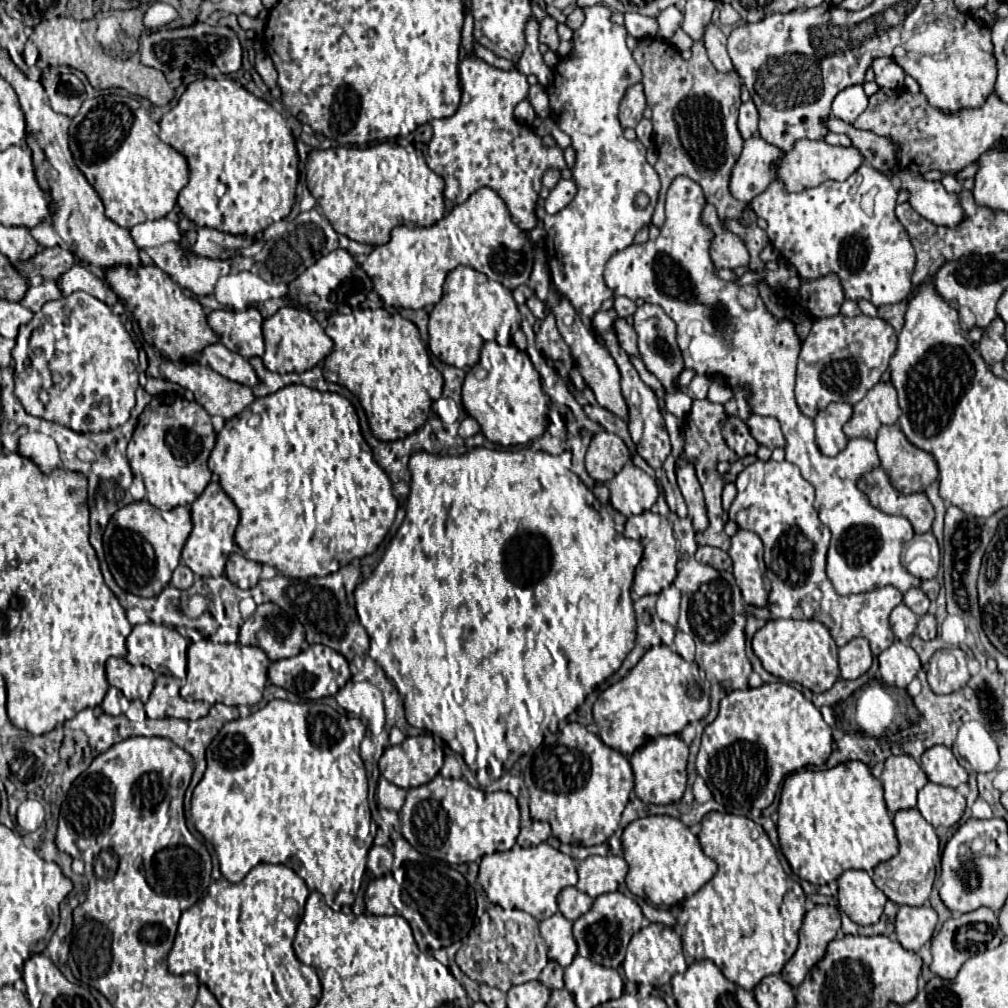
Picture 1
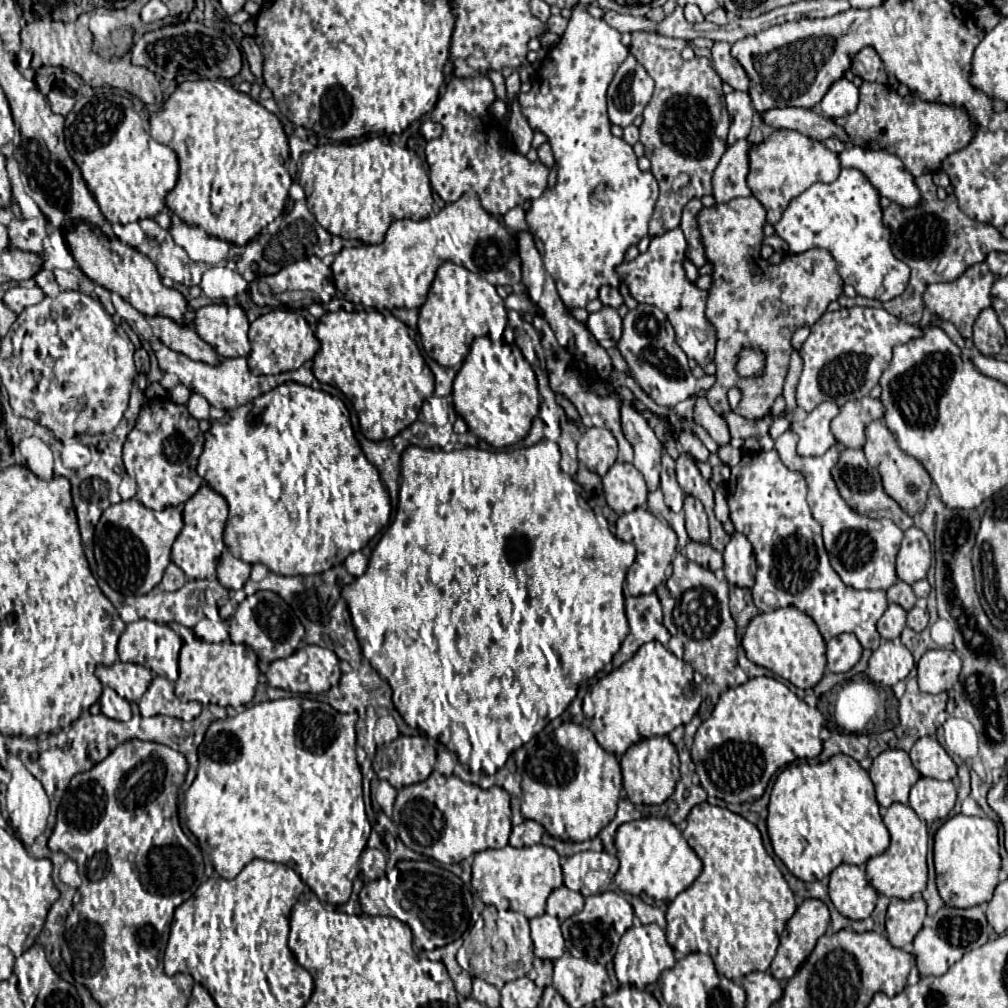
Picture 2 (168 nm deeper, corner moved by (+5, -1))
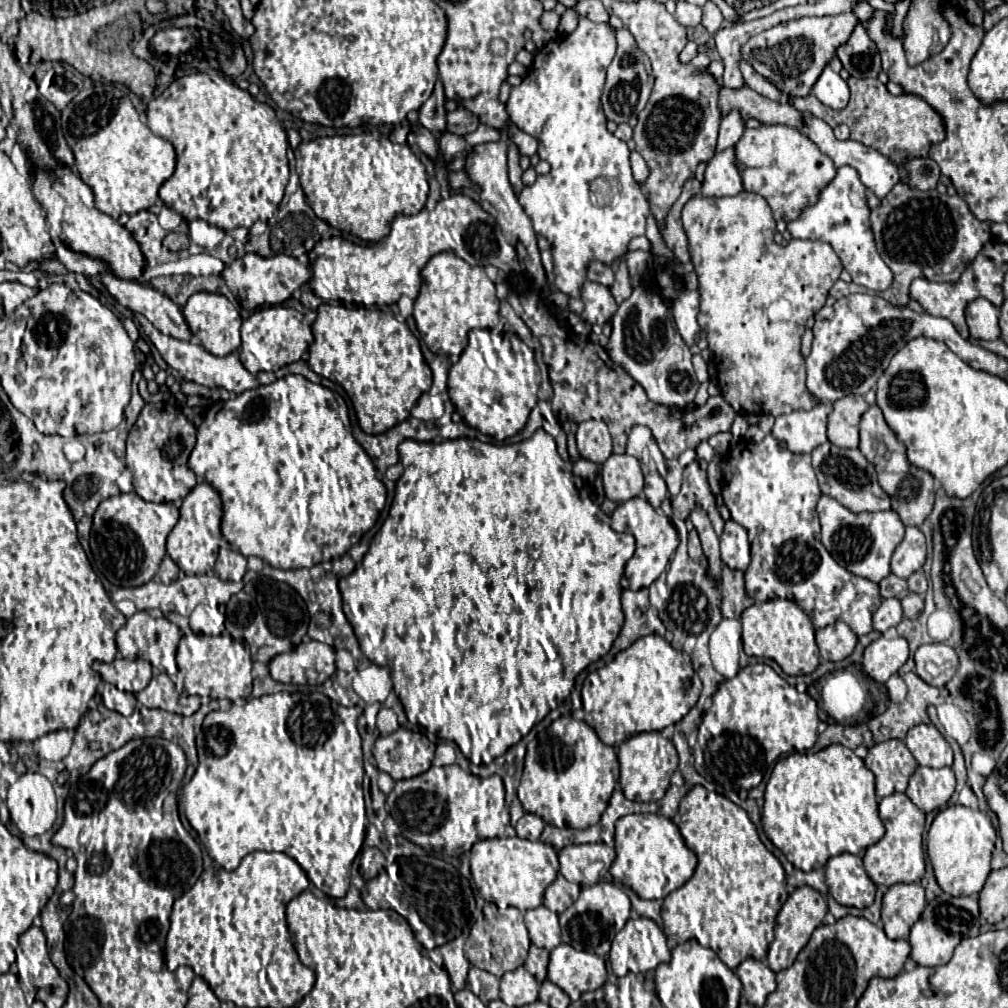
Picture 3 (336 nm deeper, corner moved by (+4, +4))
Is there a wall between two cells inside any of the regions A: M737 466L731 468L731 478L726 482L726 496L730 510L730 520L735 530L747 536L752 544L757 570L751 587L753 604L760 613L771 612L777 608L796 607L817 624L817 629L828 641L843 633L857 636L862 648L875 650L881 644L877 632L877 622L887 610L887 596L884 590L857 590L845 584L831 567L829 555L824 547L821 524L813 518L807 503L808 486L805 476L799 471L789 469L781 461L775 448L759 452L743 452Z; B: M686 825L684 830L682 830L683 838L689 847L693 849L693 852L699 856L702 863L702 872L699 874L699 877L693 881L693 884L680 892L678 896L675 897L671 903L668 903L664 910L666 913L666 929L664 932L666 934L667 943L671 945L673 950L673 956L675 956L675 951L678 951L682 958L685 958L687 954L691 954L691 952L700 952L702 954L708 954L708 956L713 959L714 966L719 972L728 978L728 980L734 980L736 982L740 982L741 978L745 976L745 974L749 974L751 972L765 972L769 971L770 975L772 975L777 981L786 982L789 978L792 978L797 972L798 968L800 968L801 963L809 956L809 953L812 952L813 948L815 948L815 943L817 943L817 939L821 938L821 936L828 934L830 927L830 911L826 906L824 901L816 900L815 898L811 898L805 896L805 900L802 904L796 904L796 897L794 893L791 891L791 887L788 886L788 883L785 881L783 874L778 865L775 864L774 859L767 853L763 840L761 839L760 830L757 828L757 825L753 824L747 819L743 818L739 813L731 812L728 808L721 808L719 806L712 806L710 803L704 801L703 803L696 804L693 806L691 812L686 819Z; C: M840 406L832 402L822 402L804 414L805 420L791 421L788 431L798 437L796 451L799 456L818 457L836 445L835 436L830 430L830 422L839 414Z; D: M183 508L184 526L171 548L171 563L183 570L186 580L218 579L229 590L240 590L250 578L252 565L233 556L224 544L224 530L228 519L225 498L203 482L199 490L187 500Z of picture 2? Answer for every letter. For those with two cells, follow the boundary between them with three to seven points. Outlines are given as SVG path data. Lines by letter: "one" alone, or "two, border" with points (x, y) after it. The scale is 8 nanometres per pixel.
A: one
B: two, border (797, 905), (784, 924), (768, 970)
C: one
D: two, border (226, 549), (217, 560), (215, 567), (216, 578)

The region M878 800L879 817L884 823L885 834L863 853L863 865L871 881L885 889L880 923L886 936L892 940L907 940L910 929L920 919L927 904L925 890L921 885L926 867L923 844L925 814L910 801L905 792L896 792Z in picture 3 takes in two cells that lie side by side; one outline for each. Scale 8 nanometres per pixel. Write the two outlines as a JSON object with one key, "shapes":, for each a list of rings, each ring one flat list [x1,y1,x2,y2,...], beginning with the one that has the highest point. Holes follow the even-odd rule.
{"shapes":[[[896,792,885,798,879,798,879,817,885,826,885,834,878,843,871,845,863,853,863,865,866,874,878,887,884,889,898,883,917,883,924,877,926,854,923,844,925,814,920,811,905,792]],[[921,882,898,883,885,889,881,925,892,940,909,938,910,929,920,919,927,899]]]}

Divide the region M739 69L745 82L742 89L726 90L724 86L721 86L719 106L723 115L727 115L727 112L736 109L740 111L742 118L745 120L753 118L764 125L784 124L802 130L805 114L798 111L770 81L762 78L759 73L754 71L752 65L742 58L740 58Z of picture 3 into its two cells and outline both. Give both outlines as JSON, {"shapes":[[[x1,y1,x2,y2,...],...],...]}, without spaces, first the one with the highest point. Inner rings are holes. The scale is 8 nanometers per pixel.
{"shapes":[[[740,58,739,69,742,72,742,76,745,82,745,86,750,87,753,91,756,91,759,95,772,99,774,101,780,101,783,98,783,94,767,81,766,78,762,78,759,73,754,71,752,65,744,59]],[[721,86,719,106,723,115,736,109,743,119,757,119,760,124,784,124,799,130,804,127,805,114,798,111,786,97,774,101,747,86,738,90,726,90]]]}

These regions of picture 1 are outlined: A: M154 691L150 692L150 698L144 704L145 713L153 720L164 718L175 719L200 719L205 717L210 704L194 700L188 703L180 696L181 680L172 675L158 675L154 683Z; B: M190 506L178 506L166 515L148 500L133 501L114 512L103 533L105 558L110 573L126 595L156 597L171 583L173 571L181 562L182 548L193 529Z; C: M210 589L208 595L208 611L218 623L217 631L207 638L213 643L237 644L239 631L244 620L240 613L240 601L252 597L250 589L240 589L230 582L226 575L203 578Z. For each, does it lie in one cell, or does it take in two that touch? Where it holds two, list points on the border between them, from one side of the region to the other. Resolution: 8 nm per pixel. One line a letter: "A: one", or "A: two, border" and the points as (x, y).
A: one
B: one
C: one

